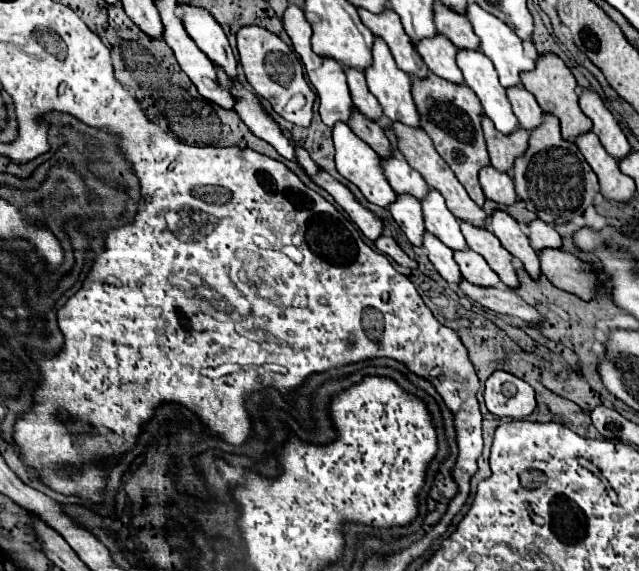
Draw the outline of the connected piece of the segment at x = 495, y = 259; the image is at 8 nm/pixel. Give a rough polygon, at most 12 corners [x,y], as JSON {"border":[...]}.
{"border":[[462,222],[470,250],[478,252],[510,290],[520,286],[512,254],[492,232]]}

